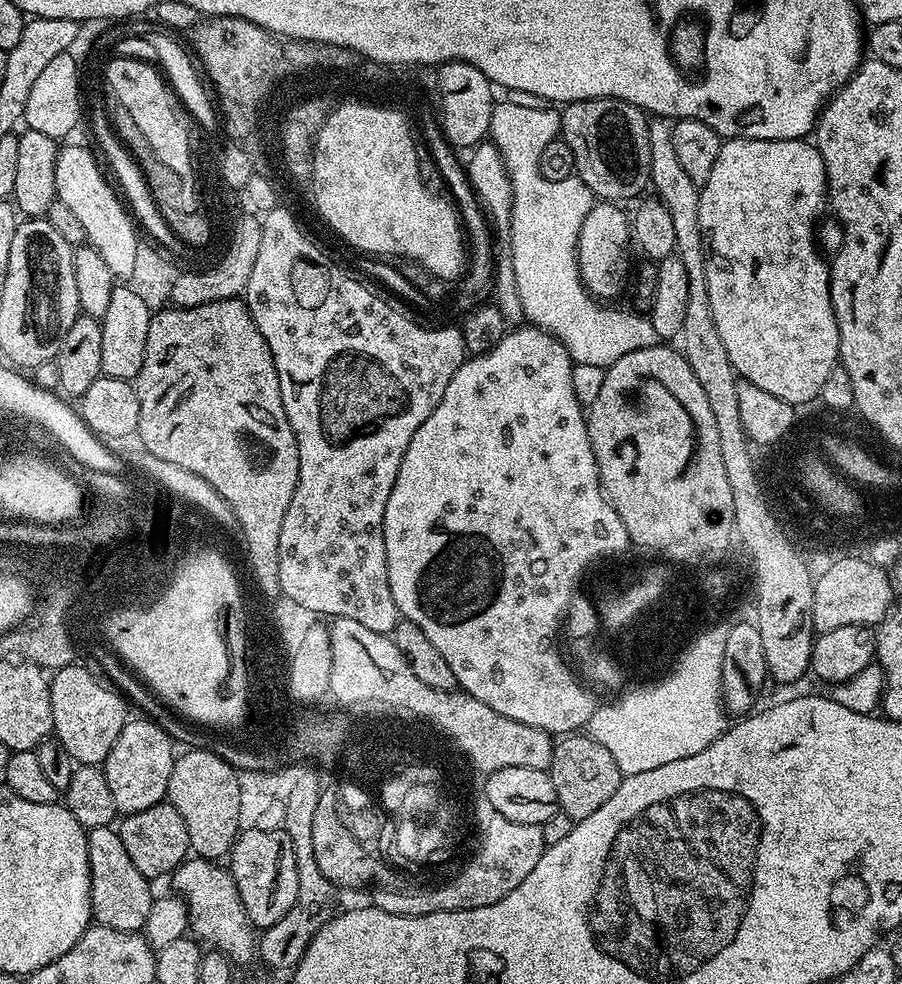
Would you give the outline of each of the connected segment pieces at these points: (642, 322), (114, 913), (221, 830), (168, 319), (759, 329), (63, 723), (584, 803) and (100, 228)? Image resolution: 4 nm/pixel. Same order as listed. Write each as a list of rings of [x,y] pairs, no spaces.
[[[504,98],[492,110],[488,127],[490,140],[502,154],[512,183],[510,247],[514,278],[518,282],[518,298],[522,298],[524,320],[529,325],[545,328],[549,334],[558,337],[575,363],[598,366],[607,370],[614,362],[618,362],[618,358],[634,350],[642,350],[661,343],[661,339],[658,330],[654,330],[652,321],[647,315],[636,317],[632,312],[619,312],[618,309],[612,308],[616,306],[605,306],[597,302],[582,282],[580,259],[576,257],[576,247],[580,241],[582,226],[593,215],[592,191],[575,174],[561,180],[551,180],[540,173],[542,150],[546,150],[546,146],[550,146],[550,142],[557,139],[559,127],[560,112],[555,107],[548,109],[523,107]]]
[[[115,827],[90,828],[88,834],[88,861],[90,862],[90,906],[92,919],[99,927],[123,932],[140,932],[150,917],[154,899],[153,885],[134,866],[130,854],[126,854],[126,846],[122,846],[122,838]]]
[[[193,747],[187,755],[178,758],[170,770],[167,803],[182,814],[186,834],[190,834],[190,849],[199,859],[219,861],[232,851],[242,829],[239,824],[239,776],[231,763],[207,747]]]
[[[233,298],[231,300],[215,300],[206,302],[202,306],[193,308],[178,308],[175,306],[164,306],[153,315],[150,322],[150,334],[146,334],[146,358],[142,358],[142,370],[135,378],[136,393],[140,409],[138,410],[138,440],[141,440],[143,451],[155,454],[165,462],[174,462],[198,478],[204,478],[226,498],[230,510],[234,514],[236,524],[244,535],[244,548],[248,551],[248,564],[252,567],[252,576],[258,584],[259,590],[268,597],[268,600],[275,600],[281,593],[281,584],[278,582],[279,557],[278,557],[278,534],[282,534],[282,518],[294,498],[294,490],[298,486],[298,446],[296,435],[286,418],[286,410],[282,406],[282,390],[278,382],[278,374],[274,366],[274,358],[270,354],[270,346],[266,346],[266,338],[258,330],[254,318],[250,314],[248,305],[243,299]]]
[[[728,138],[721,143],[718,159],[714,161],[714,170],[710,170],[710,178],[706,178],[700,190],[700,209],[698,218],[704,235],[706,255],[706,286],[710,290],[710,310],[714,310],[714,326],[718,326],[718,334],[722,337],[722,346],[726,346],[726,354],[732,363],[737,377],[749,380],[758,390],[766,390],[766,394],[774,394],[774,398],[782,398],[787,404],[801,406],[815,401],[822,390],[822,382],[830,370],[840,359],[840,335],[838,322],[834,314],[834,306],[830,298],[829,265],[816,253],[816,219],[820,211],[825,211],[828,194],[826,166],[822,162],[822,154],[815,143],[803,140],[741,140]]]
[[[79,662],[55,669],[48,682],[50,710],[52,731],[55,739],[60,740],[62,746],[66,746],[66,754],[70,754],[70,758],[76,761],[77,765],[100,766],[110,754],[114,742],[118,742],[118,734],[122,734],[124,725],[128,723],[130,708],[120,692],[102,682],[101,677],[92,668],[91,670],[83,668]]]
[[[587,734],[561,737],[553,745],[548,773],[554,782],[559,811],[566,813],[574,822],[585,820],[603,803],[608,802],[624,777],[617,762],[611,757],[610,750]]]
[[[65,143],[61,147],[56,159],[56,200],[59,203],[70,206],[70,210],[74,210],[74,215],[78,217],[78,222],[82,222],[82,230],[86,230],[87,243],[94,250],[98,250],[98,254],[102,254],[102,262],[106,262],[106,266],[113,278],[120,278],[120,276],[130,278],[135,273],[138,250],[142,245],[142,240],[136,237],[136,232],[138,233],[137,225],[134,223],[125,201],[121,199],[117,189],[110,183],[105,169],[103,167],[100,169],[96,165],[96,160],[92,157],[91,150],[83,148],[80,144],[67,144]]]

